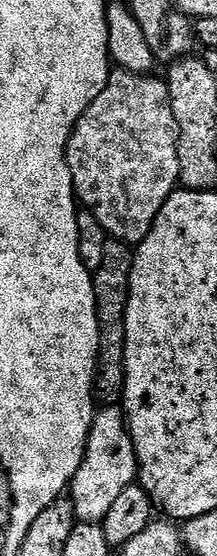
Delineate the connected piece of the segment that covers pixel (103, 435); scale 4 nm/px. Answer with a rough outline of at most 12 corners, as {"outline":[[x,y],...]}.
{"outline":[[118,405],[92,418],[69,498],[79,522],[103,522],[137,480]]}

